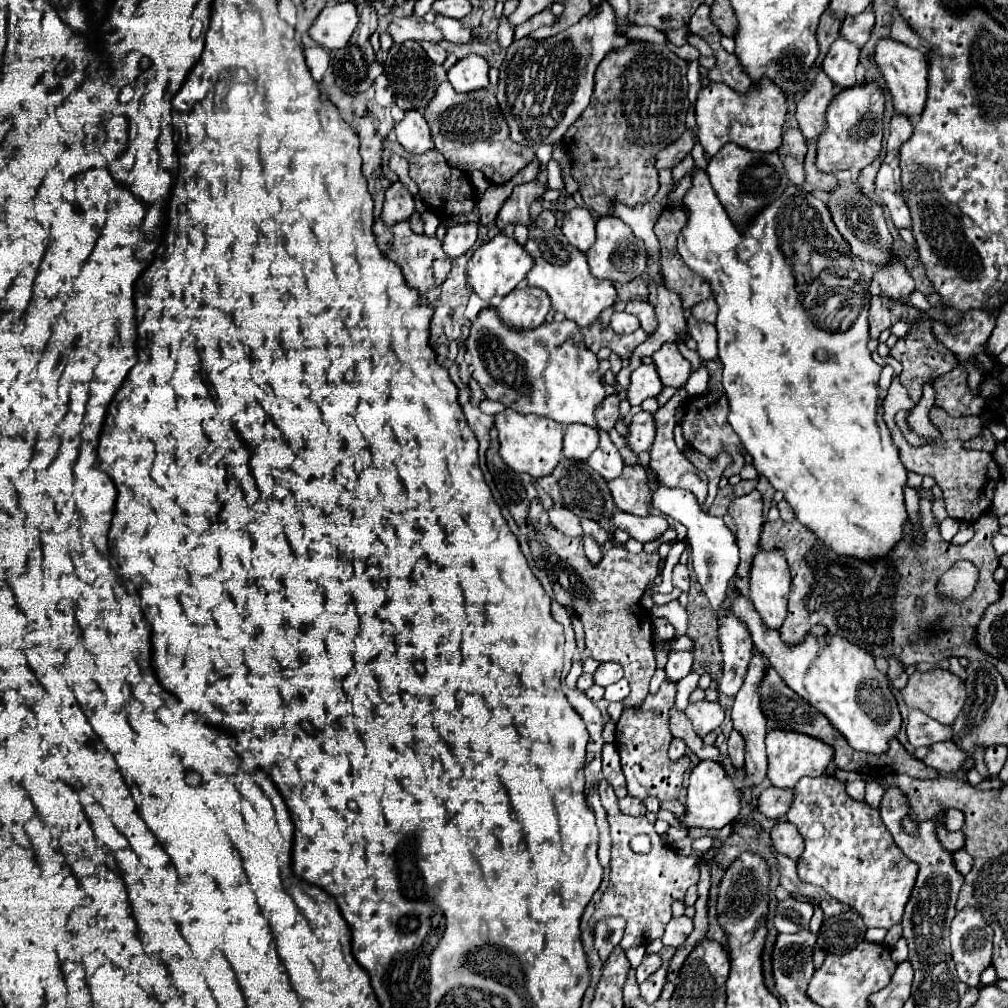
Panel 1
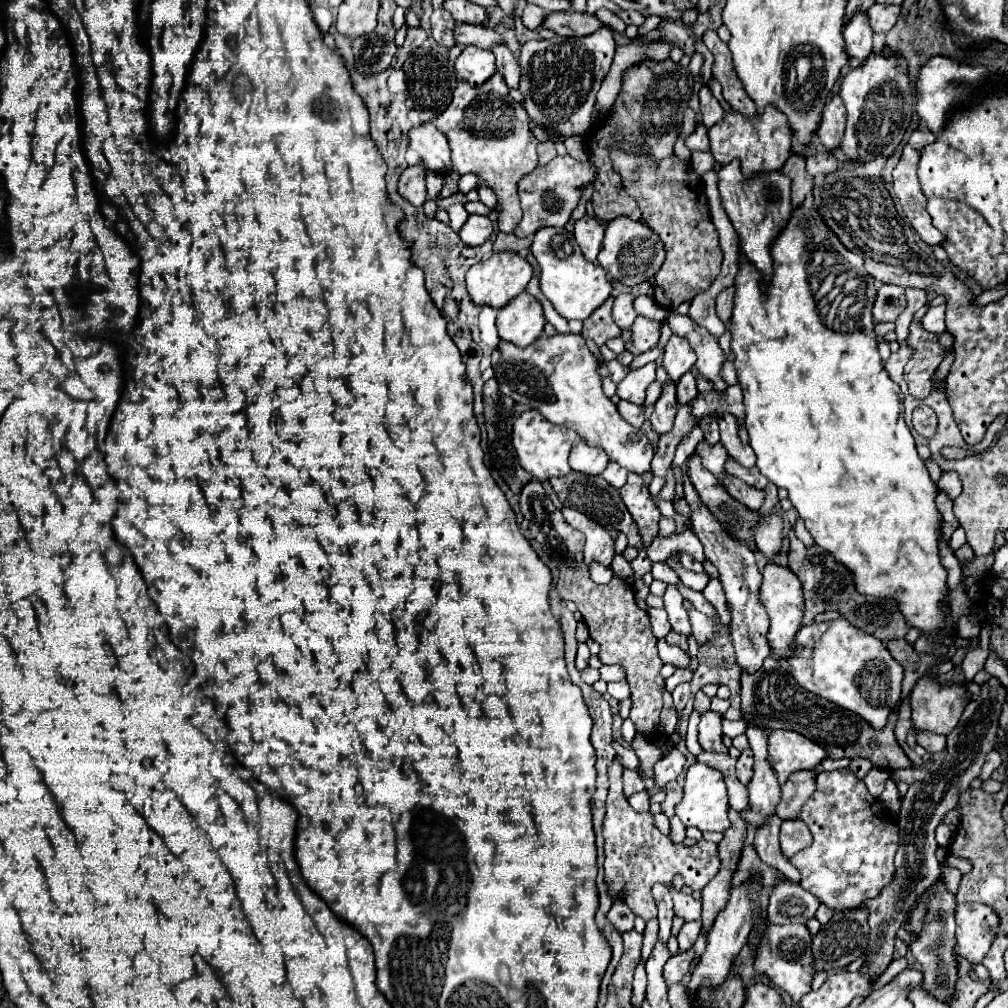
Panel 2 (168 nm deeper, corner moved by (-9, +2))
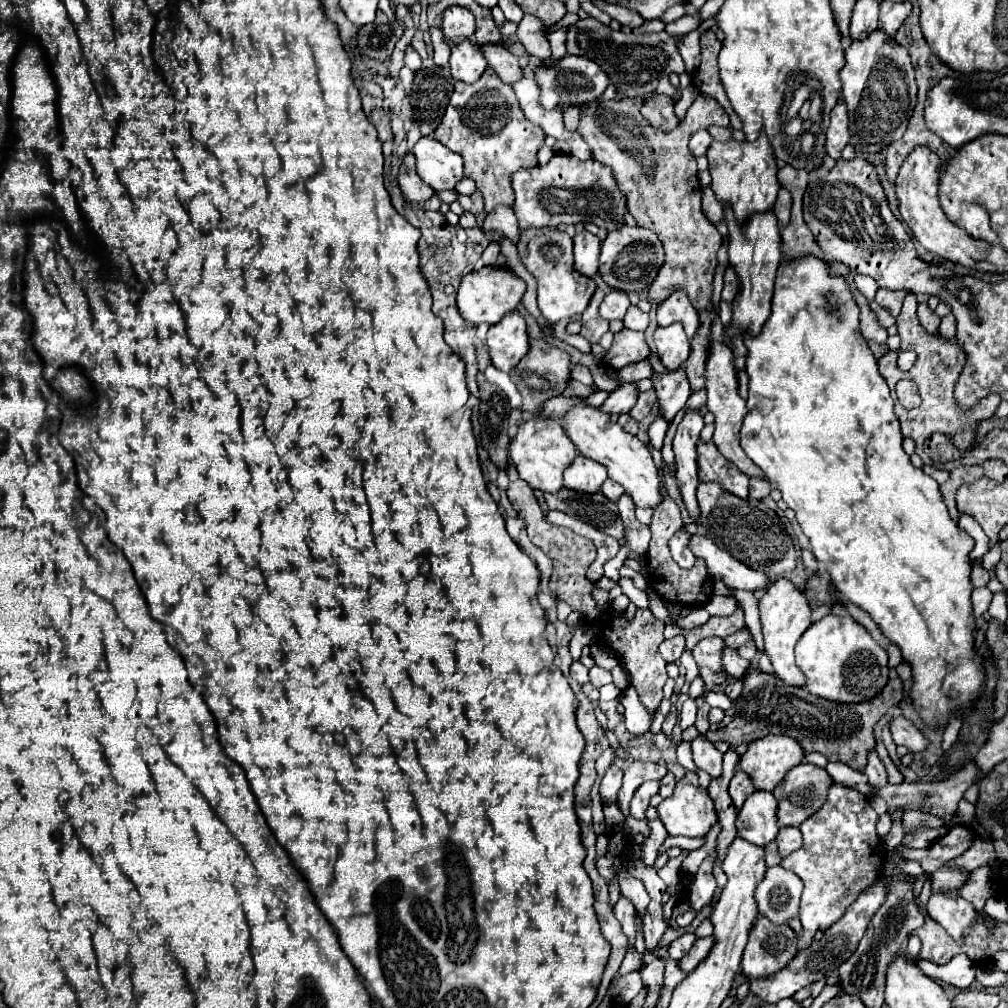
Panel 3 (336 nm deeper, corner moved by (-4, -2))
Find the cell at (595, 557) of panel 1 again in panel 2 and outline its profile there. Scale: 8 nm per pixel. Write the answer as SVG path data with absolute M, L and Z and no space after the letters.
M592 562L592 564L590 564L590 576L592 576L594 582L604 584L604 582L608 582L608 580L614 576L614 572L612 572L610 566L604 566L604 564L600 564L600 562Z

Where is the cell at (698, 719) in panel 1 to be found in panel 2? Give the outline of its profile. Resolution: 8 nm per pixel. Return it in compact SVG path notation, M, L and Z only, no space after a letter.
M708 710L702 714L698 724L698 742L704 750L712 752L728 752L722 744L722 714Z

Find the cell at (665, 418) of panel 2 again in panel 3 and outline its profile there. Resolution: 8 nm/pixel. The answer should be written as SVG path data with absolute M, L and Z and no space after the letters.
M679 368L679 370L667 372L667 374L655 374L653 386L657 390L659 406L663 408L663 418L667 422L673 420L673 416L685 406L689 394L691 394L685 370Z

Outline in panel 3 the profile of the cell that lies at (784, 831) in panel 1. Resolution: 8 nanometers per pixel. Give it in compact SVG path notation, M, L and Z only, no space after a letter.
M781 828L777 838L775 838L777 846L779 846L779 854L781 856L787 856L795 850L801 848L803 844L803 836L801 836L801 830L799 828Z

